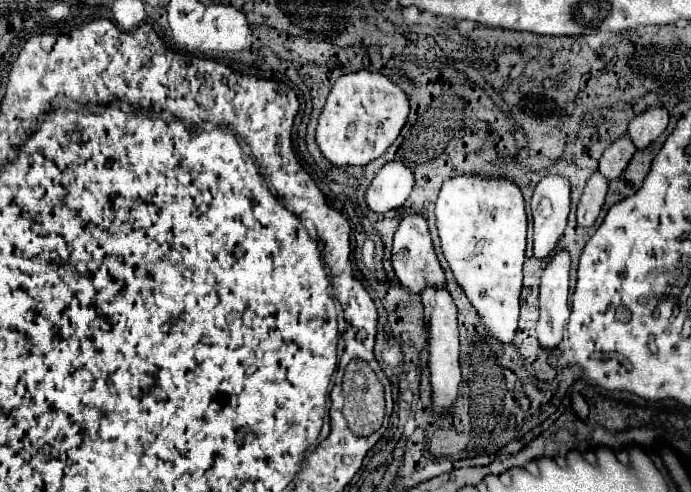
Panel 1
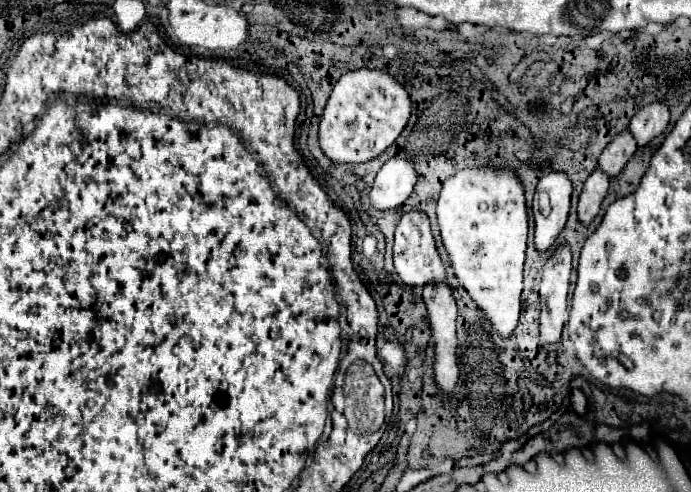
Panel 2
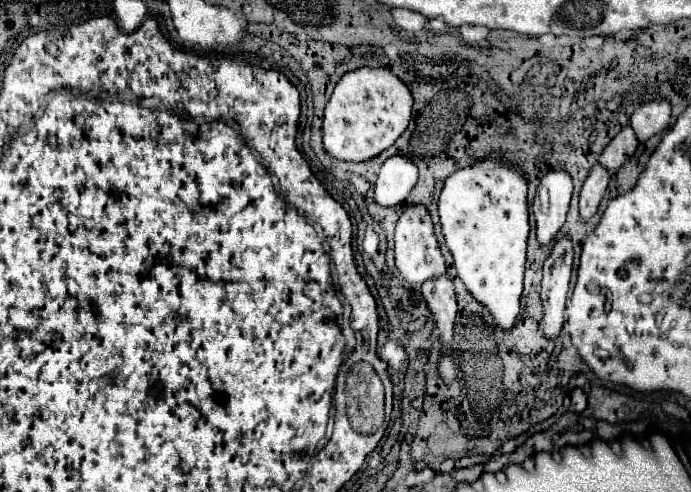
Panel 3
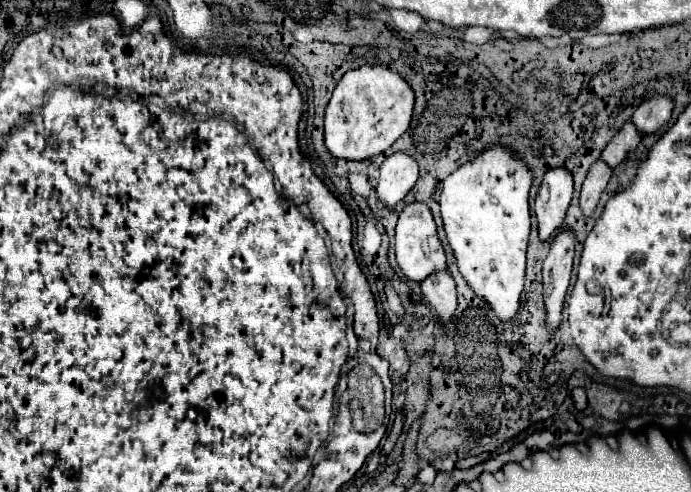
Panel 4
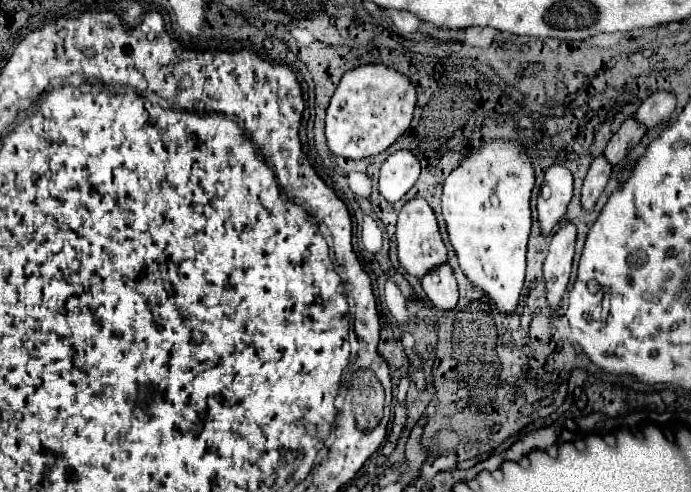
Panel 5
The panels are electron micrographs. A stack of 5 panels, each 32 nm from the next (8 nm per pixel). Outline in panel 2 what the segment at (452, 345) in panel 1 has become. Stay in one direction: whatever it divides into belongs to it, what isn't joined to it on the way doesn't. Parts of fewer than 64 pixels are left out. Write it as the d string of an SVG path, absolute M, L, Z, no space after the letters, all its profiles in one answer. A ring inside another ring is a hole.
M428 282L422 288L422 298L426 302L428 308L428 320L432 324L432 338L434 338L434 346L436 346L436 360L434 360L434 376L436 376L436 384L450 394L458 382L460 370L458 370L458 362L456 362L456 300L452 296L452 288L450 284L444 282Z

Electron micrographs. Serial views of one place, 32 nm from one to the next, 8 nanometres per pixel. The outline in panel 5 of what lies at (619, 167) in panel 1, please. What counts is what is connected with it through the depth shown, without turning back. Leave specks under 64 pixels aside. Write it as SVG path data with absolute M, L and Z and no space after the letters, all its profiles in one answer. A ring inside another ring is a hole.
M634 116L626 118L624 124L620 126L620 130L612 136L612 140L608 142L608 148L604 152L604 156L610 160L612 166L616 166L638 142L640 138L646 134L644 124L640 124Z

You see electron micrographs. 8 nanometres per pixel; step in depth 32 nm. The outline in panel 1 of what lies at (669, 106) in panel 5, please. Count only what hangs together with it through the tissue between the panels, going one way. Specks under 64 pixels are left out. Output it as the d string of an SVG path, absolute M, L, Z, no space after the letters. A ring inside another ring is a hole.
M650 106L636 118L632 118L628 126L628 134L638 150L646 148L652 140L656 140L668 126L668 110L664 106Z

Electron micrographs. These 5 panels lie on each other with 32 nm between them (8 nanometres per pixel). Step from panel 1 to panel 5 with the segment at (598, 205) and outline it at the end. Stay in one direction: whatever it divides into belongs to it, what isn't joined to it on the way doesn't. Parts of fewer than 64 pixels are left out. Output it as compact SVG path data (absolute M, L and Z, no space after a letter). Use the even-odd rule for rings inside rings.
M598 156L592 164L590 164L590 170L584 178L584 186L582 186L582 208L584 210L592 210L598 196L602 194L602 190L606 188L606 182L612 174L612 166L608 164L606 156Z

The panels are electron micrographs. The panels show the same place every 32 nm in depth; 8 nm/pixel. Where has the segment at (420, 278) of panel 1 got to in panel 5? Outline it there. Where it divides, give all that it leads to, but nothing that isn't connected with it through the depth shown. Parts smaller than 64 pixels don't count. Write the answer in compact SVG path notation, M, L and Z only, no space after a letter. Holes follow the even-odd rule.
M412 198L402 206L396 224L396 238L398 238L400 264L412 276L422 278L424 274L428 274L428 270L432 270L436 264L442 264L446 260L446 246L438 230L438 220L434 216L434 210L424 198Z

